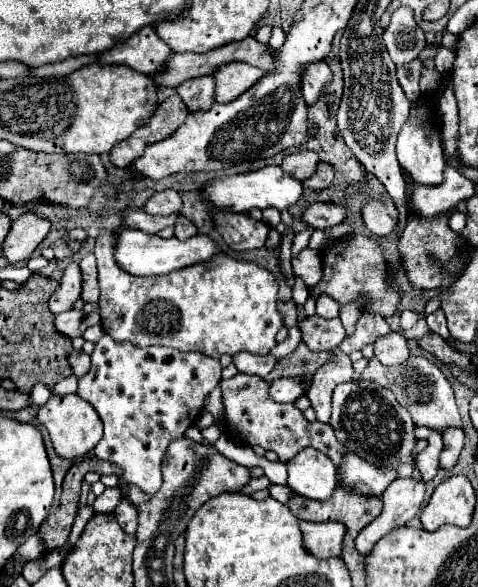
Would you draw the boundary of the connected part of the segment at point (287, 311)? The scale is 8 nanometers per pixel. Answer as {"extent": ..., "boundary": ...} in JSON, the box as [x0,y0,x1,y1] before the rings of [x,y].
{"extent":[278,299,298,327],"boundary":[[[290,299],[290,301],[278,301],[278,313],[282,315],[282,321],[284,321],[284,327],[294,327],[298,325],[298,309],[296,309],[296,303]]]}

